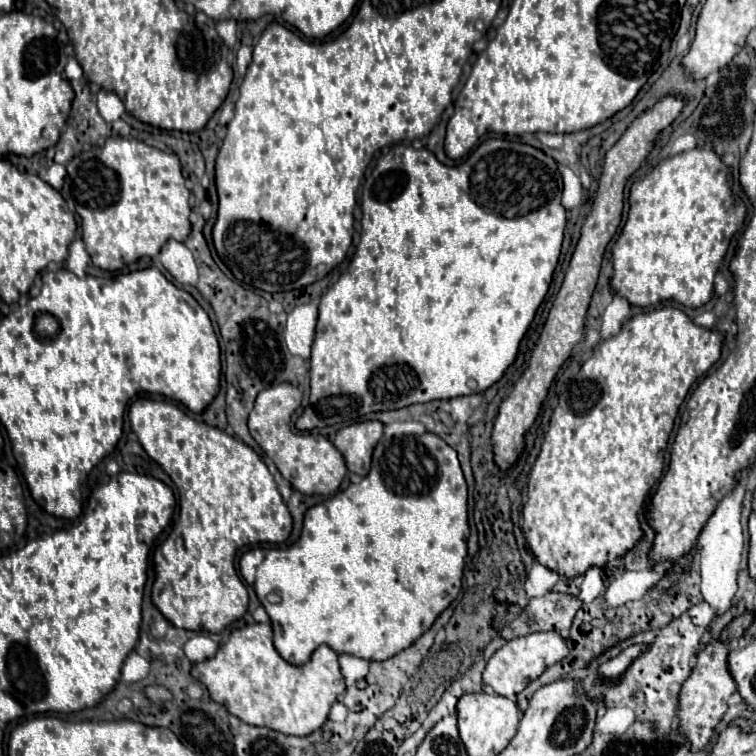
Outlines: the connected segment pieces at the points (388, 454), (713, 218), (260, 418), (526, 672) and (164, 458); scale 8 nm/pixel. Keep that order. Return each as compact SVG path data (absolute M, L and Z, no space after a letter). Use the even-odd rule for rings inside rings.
M386 427L384 437L380 439L380 443L374 449L370 473L360 483L350 485L348 489L336 493L334 497L326 499L324 503L318 503L318 505L310 507L306 511L306 515L304 515L302 535L300 535L300 539L294 545L284 547L284 549L262 549L262 547L256 547L256 549L246 551L242 555L242 559L240 559L242 577L246 579L248 585L254 587L258 599L262 601L264 609L268 611L268 615L272 619L274 647L278 649L278 653L292 665L304 665L304 663L310 661L312 653L320 645L326 643L336 653L348 653L348 655L354 655L354 657L366 659L366 661L384 661L384 659L390 659L396 653L408 649L412 643L416 643L432 627L432 623L438 619L438 615L460 593L464 555L468 553L466 541L468 541L468 535L470 535L466 499L468 499L468 487L466 487L466 479L464 479L462 469L460 469L458 455L456 455L456 451L450 445L446 445L446 441L442 441L434 433L424 433L420 437L412 437L412 435L390 437L390 427ZM270 593L278 593L282 603L280 605L272 605L268 601Z
M700 147L678 153L674 157L668 157L662 163L658 163L654 167L654 171L646 179L632 183L628 201L630 201L630 211L628 211L626 225L624 225L618 241L612 247L612 263L614 263L612 287L614 287L614 291L618 295L626 297L630 301L630 305L640 305L640 307L648 307L648 305L654 305L654 303L666 301L666 299L674 299L674 301L678 301L678 303L682 303L686 307L700 307L700 305L708 303L712 293L714 293L714 275L716 275L716 271L718 271L718 267L720 267L720 263L722 263L722 259L726 255L730 239L744 225L744 219L746 219L746 205L734 205L738 201L738 197L734 195L734 191L732 191L732 187L728 183L728 167L724 165L724 161L712 149L700 149Z
M282 383L258 393L256 405L248 419L250 435L274 461L282 477L290 481L296 491L300 491L302 495L334 495L346 475L344 457L320 434L292 433L290 419L292 413L300 407L300 401L302 401L302 393L290 383Z
M556 631L532 633L526 637L518 637L514 641L508 641L502 649L498 649L492 655L492 659L488 661L482 679L498 695L502 695L506 699L514 699L530 681L536 681L544 673L546 667L558 663L566 655L568 655L568 647L566 647L566 641L560 637L560 633L556 633Z
M138 399L130 407L130 423L144 451L168 473L180 489L180 515L168 539L156 547L156 581L152 587L154 607L178 629L222 633L228 625L242 619L248 609L248 589L240 581L234 561L240 547L258 543L284 543L292 533L292 517L282 501L276 481L266 463L240 439L190 419L180 407L156 401Z

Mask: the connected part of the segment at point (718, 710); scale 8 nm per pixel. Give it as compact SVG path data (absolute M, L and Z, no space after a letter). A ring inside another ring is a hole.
M720 639L710 641L698 653L698 663L692 669L692 675L684 681L682 693L678 697L678 703L680 703L678 725L682 727L682 731L688 737L694 751L702 751L708 745L708 741L714 733L714 727L720 723L722 715L726 713L728 697L734 691L736 691L736 681L732 679L730 667L728 667L728 643L724 643Z

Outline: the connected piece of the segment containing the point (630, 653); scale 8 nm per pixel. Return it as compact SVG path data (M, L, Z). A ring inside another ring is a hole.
M632 645L628 649L624 649L618 657L610 659L608 663L604 663L600 667L600 675L602 677L614 677L614 679L618 679L618 673L622 673L622 669L626 669L626 665L630 665L630 661L634 657L638 657L638 653L642 653L642 645Z

